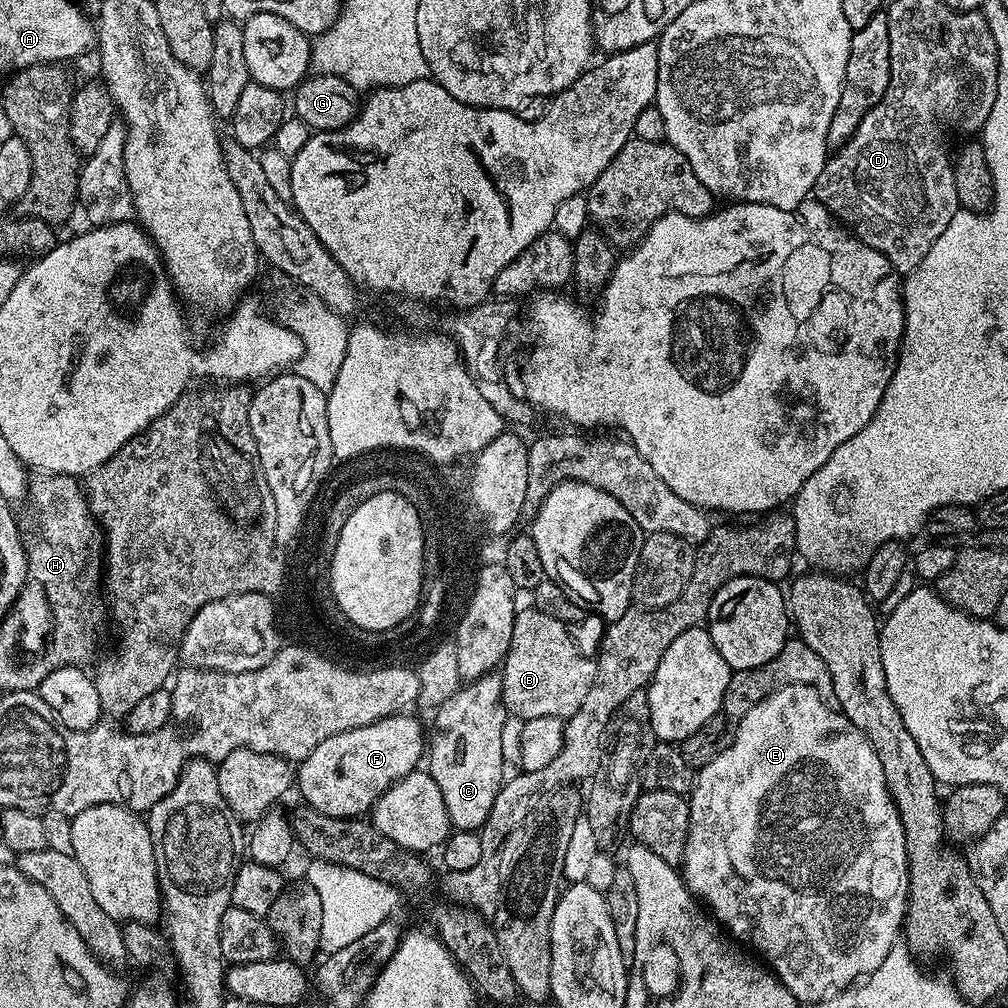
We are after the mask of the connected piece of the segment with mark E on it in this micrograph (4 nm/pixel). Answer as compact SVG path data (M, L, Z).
M787 684L781 688L776 687L738 721L735 725L736 733L731 733L730 742L724 745L722 751L705 759L708 761L695 773L692 791L687 797L690 818L682 861L684 885L693 897L715 917L721 929L726 930L733 941L747 946L771 968L786 990L790 990L790 994L794 994L794 998L804 1006L836 996L842 989L849 988L878 970L886 954L890 954L893 945L898 942L904 914L908 911L906 838L900 816L888 796L882 762L878 762L878 754L874 754L862 730L858 730L850 718L846 718L843 712L824 700L827 699L810 684Z

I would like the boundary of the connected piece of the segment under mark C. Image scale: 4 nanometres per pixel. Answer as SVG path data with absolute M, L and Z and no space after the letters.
M493 670L479 676L477 680L467 681L456 691L454 698L446 698L446 702L435 709L434 716L436 725L430 728L430 743L426 748L426 771L434 778L434 782L438 782L438 790L442 790L442 802L446 802L446 812L453 829L457 832L477 831L486 822L486 818L490 818L494 798L498 798L506 779L502 726L508 721L509 715L502 698L500 672Z

